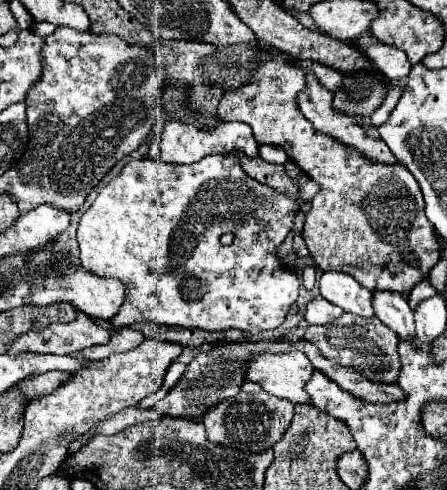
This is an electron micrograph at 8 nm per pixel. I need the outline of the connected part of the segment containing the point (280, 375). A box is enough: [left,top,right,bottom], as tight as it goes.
[244,351,314,403]

